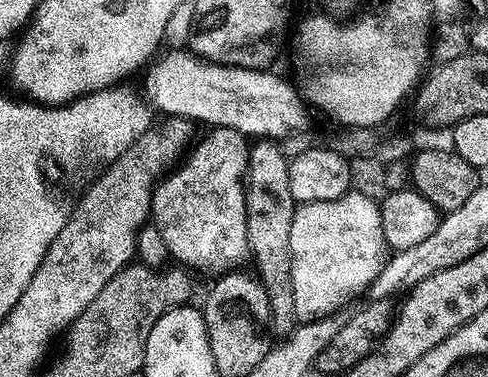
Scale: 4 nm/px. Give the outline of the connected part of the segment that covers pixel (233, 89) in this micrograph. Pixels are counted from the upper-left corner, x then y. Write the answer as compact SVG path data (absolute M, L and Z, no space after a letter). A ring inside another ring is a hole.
M169 48L144 71L145 94L143 93L143 98L161 116L187 118L194 124L206 122L206 127L209 128L219 126L231 128L246 136L254 134L253 138L257 140L282 140L281 138L287 137L288 134L297 134L300 130L308 128L310 111L296 85L290 79L288 82L287 79L280 78L277 74L269 73L273 72L210 62L208 58L202 58L189 48Z

